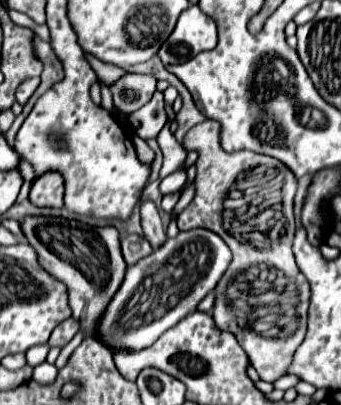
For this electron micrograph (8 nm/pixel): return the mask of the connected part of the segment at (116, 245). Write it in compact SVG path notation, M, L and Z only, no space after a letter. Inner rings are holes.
M24 216L22 234L36 250L40 266L68 286L72 316L82 324L82 332L94 336L94 326L120 288L126 274L126 262L120 254L120 236L114 226L88 226L60 216Z

